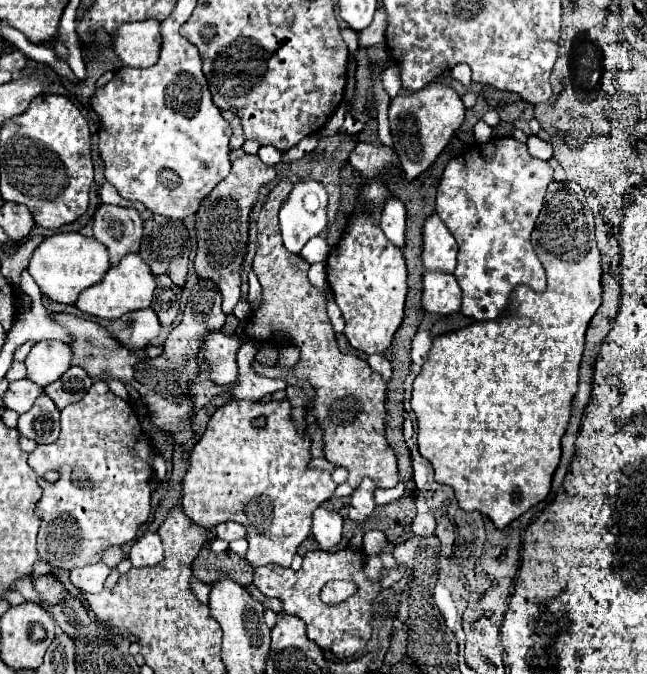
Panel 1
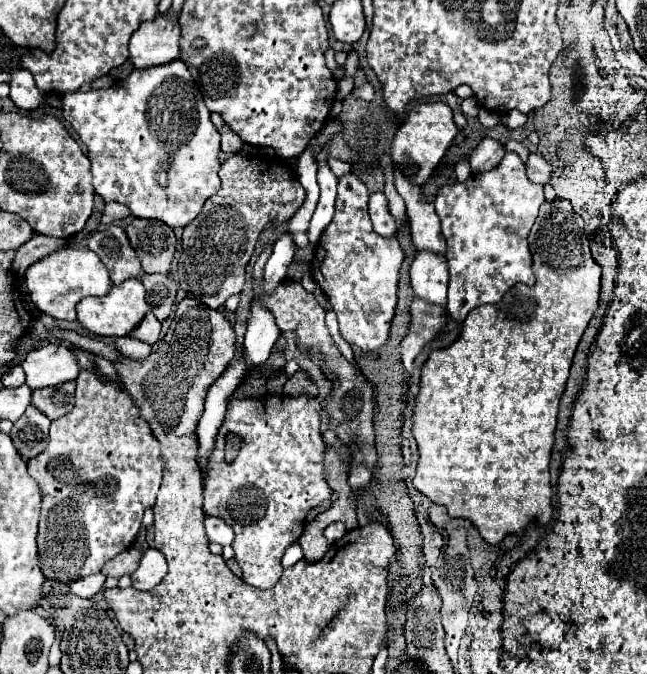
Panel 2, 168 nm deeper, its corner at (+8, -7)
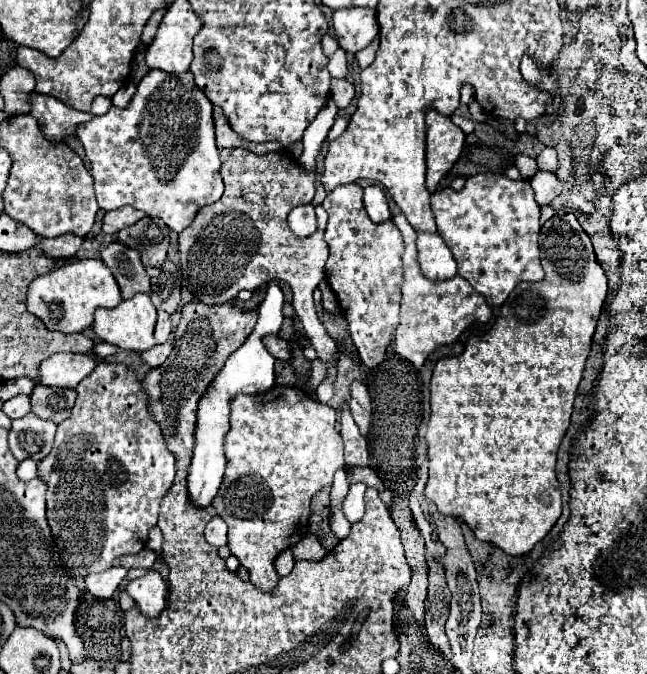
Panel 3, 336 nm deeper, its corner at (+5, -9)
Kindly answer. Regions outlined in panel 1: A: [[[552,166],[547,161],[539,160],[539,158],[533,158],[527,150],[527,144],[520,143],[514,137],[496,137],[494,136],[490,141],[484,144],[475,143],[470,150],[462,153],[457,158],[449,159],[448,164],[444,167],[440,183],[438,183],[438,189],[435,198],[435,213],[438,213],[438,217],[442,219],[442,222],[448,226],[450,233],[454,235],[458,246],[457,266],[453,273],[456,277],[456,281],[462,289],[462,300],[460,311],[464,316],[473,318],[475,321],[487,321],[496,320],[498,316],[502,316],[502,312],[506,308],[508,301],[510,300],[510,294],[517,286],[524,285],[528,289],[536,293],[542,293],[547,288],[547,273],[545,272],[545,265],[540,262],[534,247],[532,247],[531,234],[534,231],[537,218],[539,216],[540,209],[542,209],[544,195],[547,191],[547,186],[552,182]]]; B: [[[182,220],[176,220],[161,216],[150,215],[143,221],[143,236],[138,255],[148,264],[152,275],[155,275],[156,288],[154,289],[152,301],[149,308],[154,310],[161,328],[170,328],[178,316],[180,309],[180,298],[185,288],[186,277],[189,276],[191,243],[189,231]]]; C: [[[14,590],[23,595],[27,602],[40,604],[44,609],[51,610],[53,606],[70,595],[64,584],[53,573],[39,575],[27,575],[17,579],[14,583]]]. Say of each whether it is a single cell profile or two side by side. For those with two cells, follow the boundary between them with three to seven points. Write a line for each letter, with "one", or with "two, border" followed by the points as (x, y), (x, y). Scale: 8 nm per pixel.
A: one
B: two, border (155, 275), (165, 274), (182, 289)
C: two, border (33, 577), (33, 588), (47, 605), (47, 608)

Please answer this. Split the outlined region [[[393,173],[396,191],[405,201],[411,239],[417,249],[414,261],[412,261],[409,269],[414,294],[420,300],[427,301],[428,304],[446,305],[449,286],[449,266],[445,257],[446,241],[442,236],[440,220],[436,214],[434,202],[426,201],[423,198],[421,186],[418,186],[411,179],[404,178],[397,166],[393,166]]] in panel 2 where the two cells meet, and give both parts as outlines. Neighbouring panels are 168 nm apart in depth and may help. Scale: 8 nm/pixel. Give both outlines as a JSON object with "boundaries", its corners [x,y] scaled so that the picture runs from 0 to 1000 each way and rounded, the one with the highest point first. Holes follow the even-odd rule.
{"boundaries":[[[[607,246],[609,276],[626,298],[632,341],[645,372],[663,371],[689,377],[689,358],[683,350],[680,326],[671,300],[654,294],[651,276],[635,266],[624,264],[620,252]]],[[[649,371],[632,399],[641,439],[662,451],[689,453],[694,424],[694,395],[688,378]]]]}

